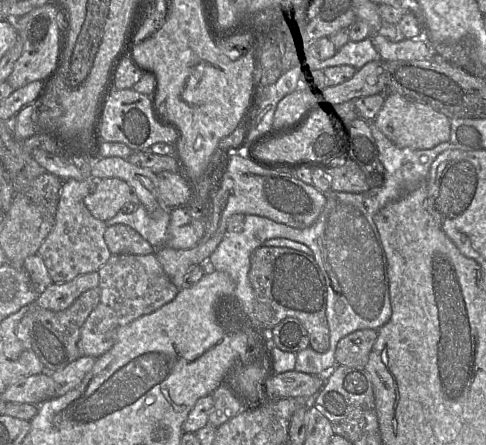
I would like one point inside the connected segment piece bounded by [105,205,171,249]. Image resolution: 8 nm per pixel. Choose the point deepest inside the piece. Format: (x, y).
(153, 227)

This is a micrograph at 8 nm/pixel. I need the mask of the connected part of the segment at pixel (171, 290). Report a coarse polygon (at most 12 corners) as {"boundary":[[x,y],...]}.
{"boundary":[[111,255],[101,298],[81,328],[99,358],[119,327],[172,301],[180,288],[156,255]]}

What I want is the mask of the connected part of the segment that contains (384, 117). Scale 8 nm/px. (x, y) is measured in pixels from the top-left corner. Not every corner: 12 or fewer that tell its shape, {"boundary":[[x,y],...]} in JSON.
{"boundary":[[400,94],[385,95],[374,120],[396,146],[431,149],[450,119]]}

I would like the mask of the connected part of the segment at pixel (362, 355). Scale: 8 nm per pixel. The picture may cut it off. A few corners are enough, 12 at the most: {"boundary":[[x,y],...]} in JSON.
{"boundary":[[375,329],[343,337],[336,365],[365,368],[376,342]]}

